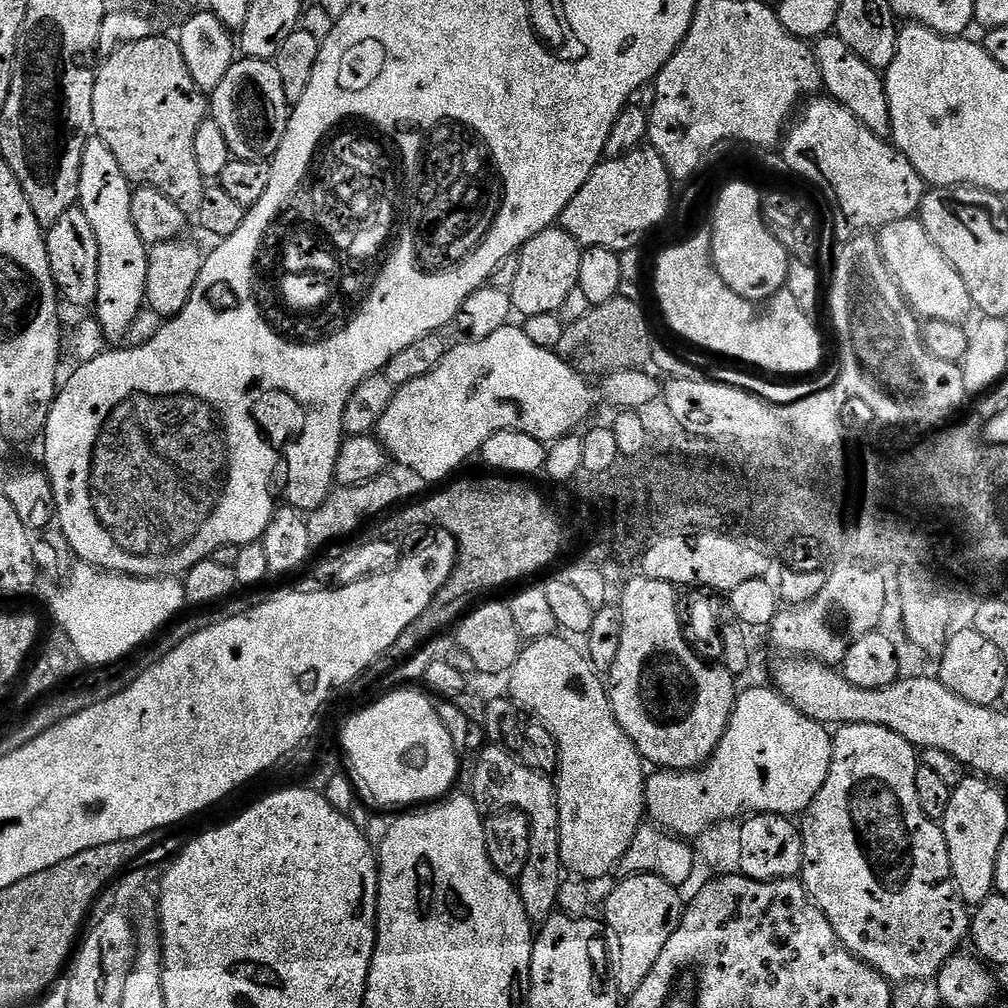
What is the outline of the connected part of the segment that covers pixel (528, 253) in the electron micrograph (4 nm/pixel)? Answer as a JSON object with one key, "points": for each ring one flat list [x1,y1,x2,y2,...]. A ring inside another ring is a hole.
{"points":[[559,226,542,230,530,242,526,242,515,261,516,273,510,286,513,309,527,318,534,314,559,313,571,292,578,288,578,266,582,245]]}

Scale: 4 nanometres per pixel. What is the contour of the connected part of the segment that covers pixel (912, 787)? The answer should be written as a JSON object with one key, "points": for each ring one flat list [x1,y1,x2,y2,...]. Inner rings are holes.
{"points":[[846,724,837,727,832,742,832,765,830,774,822,786,822,790,814,798,802,816,802,831,804,833,804,867,802,883,812,901,823,910,830,926,838,934,838,938,859,960,866,961,874,970,878,970,893,985,906,984,909,980,921,982,931,981,940,972,940,967,951,956,961,951,960,943,966,940,970,932,970,908,964,903,960,893,956,891,956,883,952,881,950,866,950,850,946,846,944,829,937,821,932,820,922,810,922,802,918,802,918,782,916,769,918,767,918,752,902,734,894,734,886,726,873,724]]}

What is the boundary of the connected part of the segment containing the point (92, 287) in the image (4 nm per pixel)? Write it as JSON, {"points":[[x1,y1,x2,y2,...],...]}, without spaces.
{"points":[[79,206,66,210,46,232,50,270,65,305,91,309,98,294,98,238]]}

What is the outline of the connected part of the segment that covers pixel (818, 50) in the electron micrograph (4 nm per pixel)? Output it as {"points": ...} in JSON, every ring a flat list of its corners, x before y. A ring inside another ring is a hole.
{"points":[[835,34,822,36,815,41,814,51,820,67,823,91,831,99,846,106,846,110,850,110,854,118,862,122,862,126,879,136,891,137,890,102,886,98,883,75,877,69,871,68,862,58,858,58,858,54,854,54,854,50,850,50,850,46,846,46,846,42,842,42,842,38]]}

